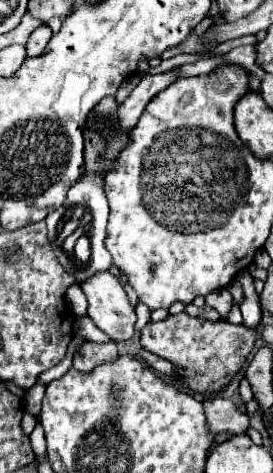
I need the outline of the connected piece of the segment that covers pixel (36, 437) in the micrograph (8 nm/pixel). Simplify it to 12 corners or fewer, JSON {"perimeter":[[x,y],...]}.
{"perimeter":[[36,418],[36,428],[30,434],[32,450],[46,452],[46,440],[42,436],[42,422]]}

